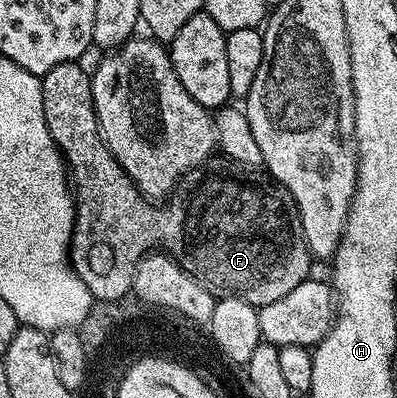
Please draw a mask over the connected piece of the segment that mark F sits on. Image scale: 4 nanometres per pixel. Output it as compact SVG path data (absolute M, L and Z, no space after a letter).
M79 62L57 64L57 68L42 75L41 81L45 124L49 128L49 136L63 153L75 199L75 227L69 251L71 266L85 288L89 288L92 299L113 302L126 299L133 290L135 265L159 247L216 299L240 298L256 308L281 300L281 296L293 292L297 284L309 277L313 259L301 232L299 213L295 211L290 194L282 189L266 190L263 186L250 186L247 182L215 174L212 178L184 177L162 204L144 198L103 143L93 108L91 75L81 67Z

